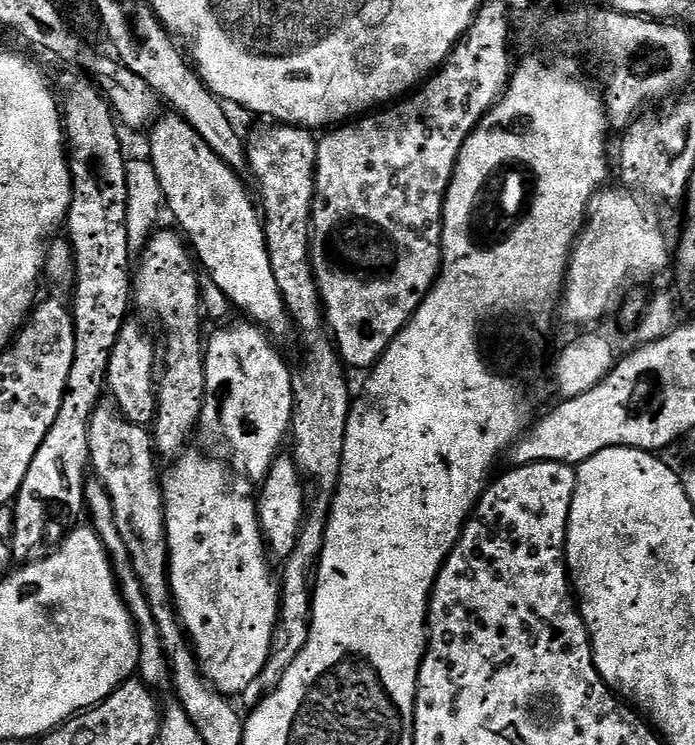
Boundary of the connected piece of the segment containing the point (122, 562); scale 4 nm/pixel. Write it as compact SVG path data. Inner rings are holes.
M92 478L84 486L84 506L86 516L89 516L90 527L98 534L98 538L108 551L108 559L112 562L112 571L116 574L116 583L120 586L120 596L132 616L132 623L136 626L136 634L140 641L140 663L138 665L139 679L149 686L169 683L170 680L170 656L166 651L163 640L159 634L159 628L155 624L154 614L150 602L146 598L140 579L136 577L136 571L132 565L130 554L126 550L126 542L122 542L122 534L118 534L118 526L114 518L114 506L110 494L99 480Z

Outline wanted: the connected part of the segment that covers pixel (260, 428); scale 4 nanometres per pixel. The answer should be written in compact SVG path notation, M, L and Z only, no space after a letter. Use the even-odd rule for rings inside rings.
M252 322L220 326L212 337L207 337L204 353L204 410L203 423L213 424L224 435L232 460L252 482L263 482L272 469L292 426L292 382L294 372L288 369L284 356L275 348L273 337L263 327Z

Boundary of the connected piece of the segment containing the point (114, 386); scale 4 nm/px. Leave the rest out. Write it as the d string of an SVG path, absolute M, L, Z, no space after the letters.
M125 323L122 334L118 334L118 342L114 342L114 350L110 354L106 388L110 396L112 392L113 398L116 399L114 404L120 415L132 424L148 426L156 418L158 384L154 377L158 372L158 348L156 352L151 338L144 333L142 325L132 323Z

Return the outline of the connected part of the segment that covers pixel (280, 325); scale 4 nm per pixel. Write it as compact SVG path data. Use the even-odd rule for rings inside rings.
M175 114L166 116L157 119L151 125L152 153L150 153L150 159L158 174L158 182L164 191L167 211L172 211L173 218L180 223L179 231L194 249L195 259L202 265L203 271L210 273L214 278L218 290L228 295L228 303L233 309L241 308L248 315L245 317L249 321L260 326L267 326L273 337L279 338L279 336L286 335L288 331L291 333L294 325L288 314L288 307L284 305L284 299L278 290L278 282L274 282L274 270L270 266L268 244L264 240L264 230L261 217L257 215L257 205L255 208L254 205L243 204L240 200L228 204L232 192L240 188L241 177L222 162L222 158L206 144L183 117Z

